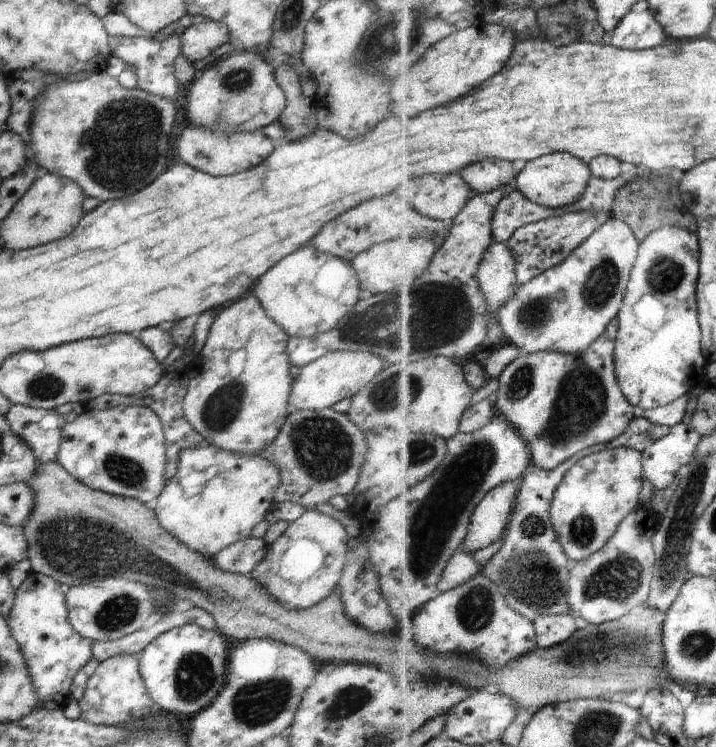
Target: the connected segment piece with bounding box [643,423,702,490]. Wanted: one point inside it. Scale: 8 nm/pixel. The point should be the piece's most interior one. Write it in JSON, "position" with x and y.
{"position":[663,458]}

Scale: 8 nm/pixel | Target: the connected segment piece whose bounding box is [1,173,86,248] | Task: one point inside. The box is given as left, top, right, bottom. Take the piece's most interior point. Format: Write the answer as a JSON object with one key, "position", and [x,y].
{"position":[52,208]}

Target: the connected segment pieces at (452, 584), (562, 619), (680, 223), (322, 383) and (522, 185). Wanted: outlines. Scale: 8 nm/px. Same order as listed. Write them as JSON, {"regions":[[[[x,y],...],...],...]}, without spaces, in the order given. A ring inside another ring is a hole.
{"regions":[[[[465,549],[458,550],[457,554],[450,559],[449,566],[446,567],[446,574],[439,584],[440,590],[448,592],[448,590],[458,588],[478,576],[480,570],[482,570],[482,566],[474,553],[469,553]]],[[[542,615],[535,624],[540,638],[540,649],[551,649],[568,642],[578,632],[576,616],[568,615]]],[[[646,170],[641,177],[629,182],[617,194],[613,205],[613,216],[626,221],[637,234],[638,240],[646,241],[654,231],[662,227],[682,227],[698,232],[699,220],[686,206],[681,189],[681,181],[671,176],[661,176],[652,170]]],[[[332,351],[319,356],[292,374],[289,404],[292,410],[319,411],[327,409],[344,398],[353,397],[382,369],[386,362],[380,356],[364,351]]],[[[556,151],[527,163],[517,176],[516,187],[530,200],[559,209],[577,203],[586,194],[593,176],[593,170],[585,160],[572,153]]]]}

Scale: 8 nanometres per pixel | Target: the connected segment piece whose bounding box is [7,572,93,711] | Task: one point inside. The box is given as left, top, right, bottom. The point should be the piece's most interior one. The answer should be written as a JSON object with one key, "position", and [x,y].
{"position":[54,652]}

